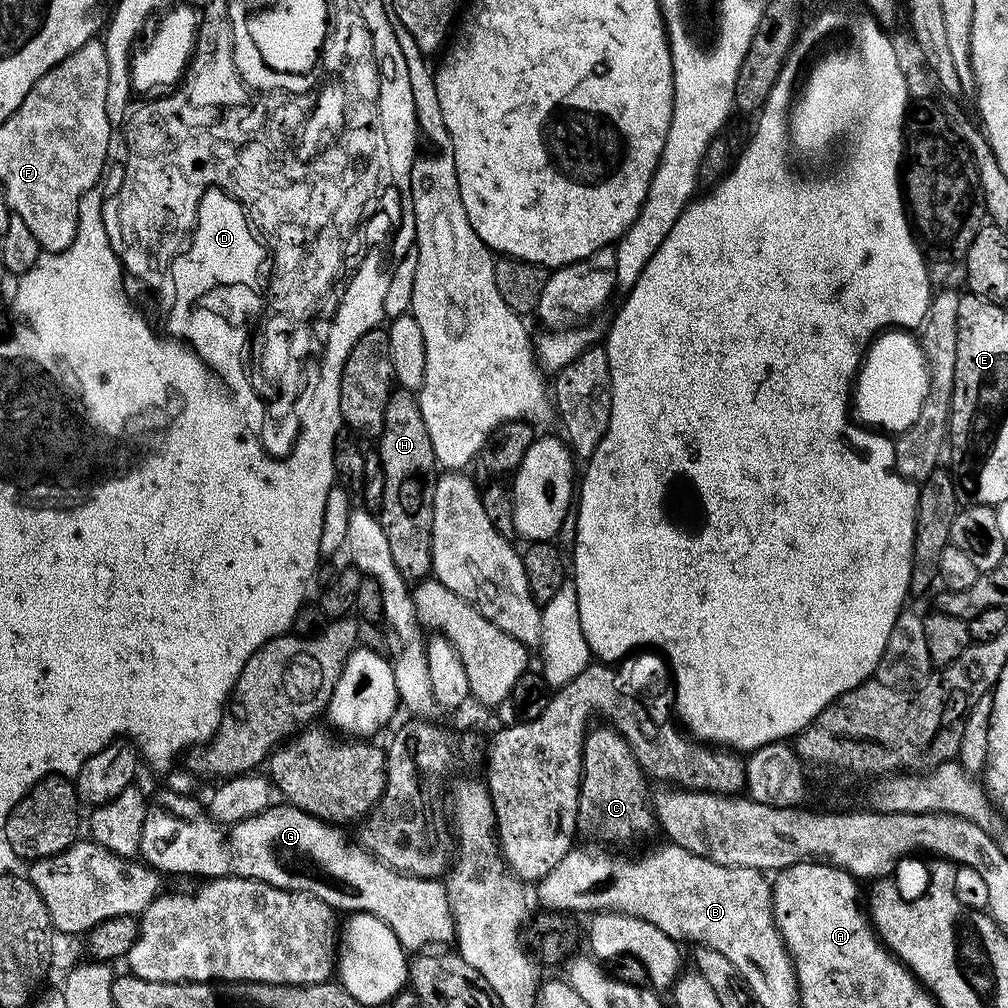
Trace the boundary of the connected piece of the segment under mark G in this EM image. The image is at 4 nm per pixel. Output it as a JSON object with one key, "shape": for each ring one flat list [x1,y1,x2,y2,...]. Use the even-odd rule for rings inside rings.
{"shape":[[160,792,156,800,160,803,160,813,149,811,139,855,150,855,152,840,156,840,161,848,159,867,165,873,260,880,286,891,304,892,344,914,369,912,389,924,408,950,444,946,453,939,451,908,445,885,439,879,396,871,359,843,351,844,339,827,324,823,302,809,287,802,277,803,235,825,231,840,224,833,225,825,213,821,198,801,176,792]]}

